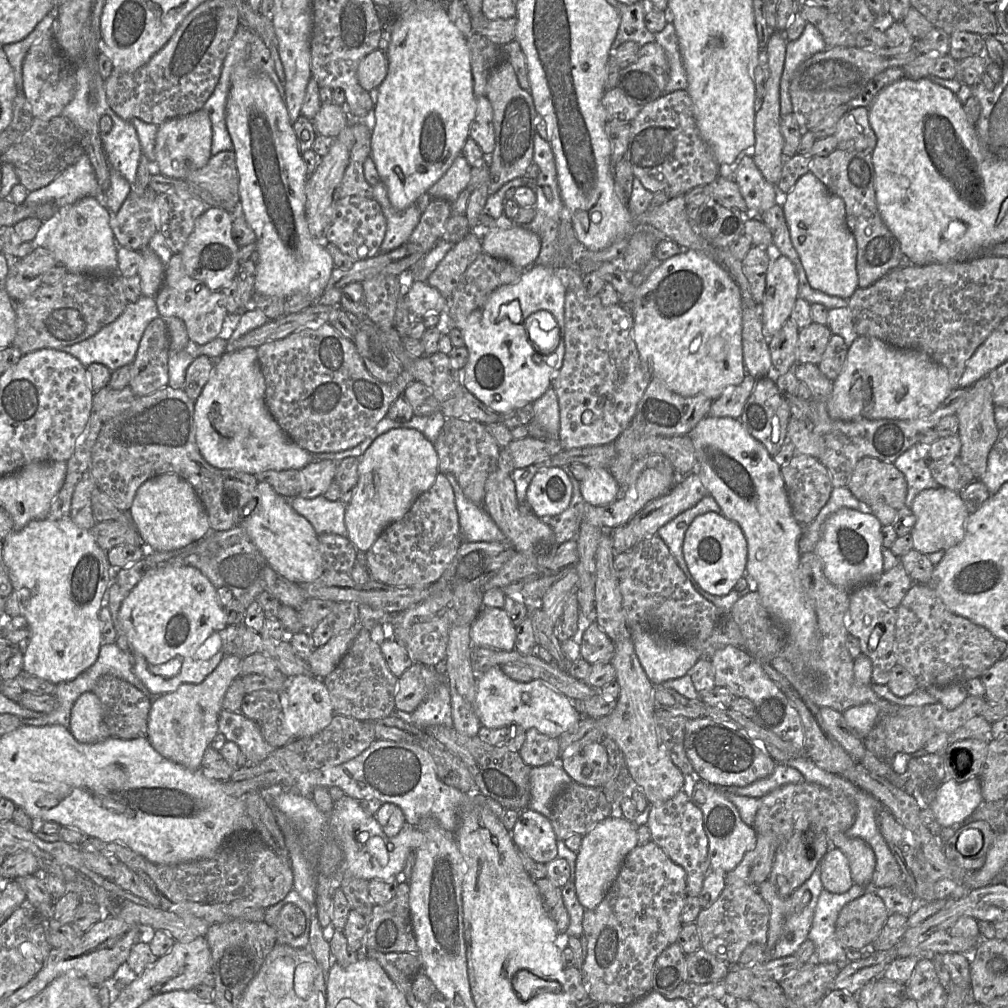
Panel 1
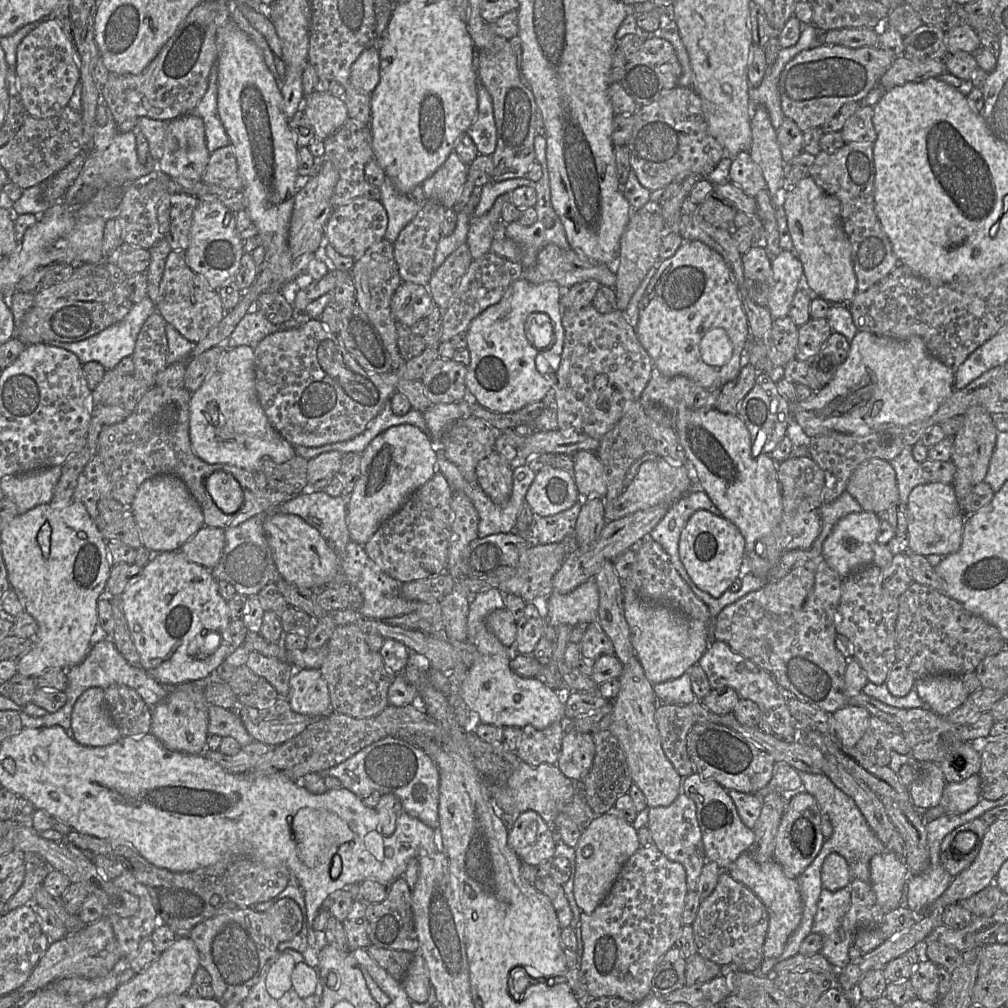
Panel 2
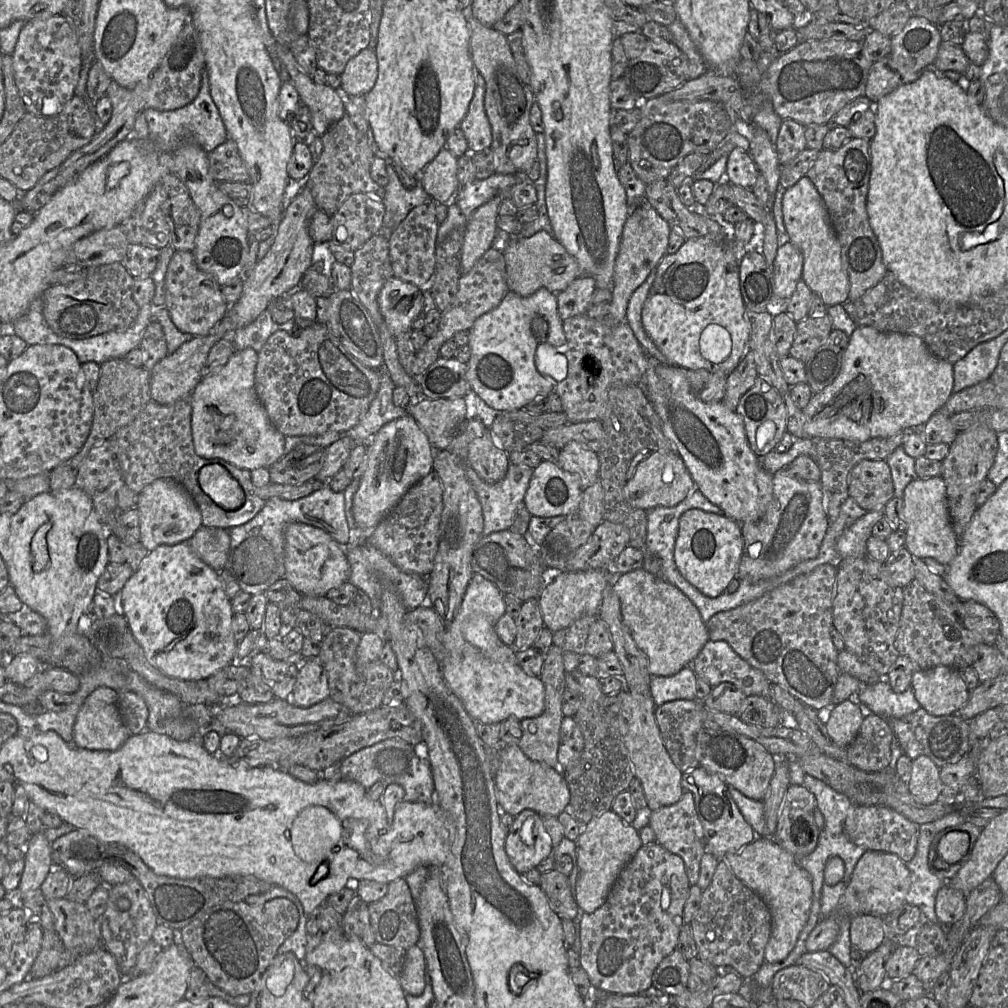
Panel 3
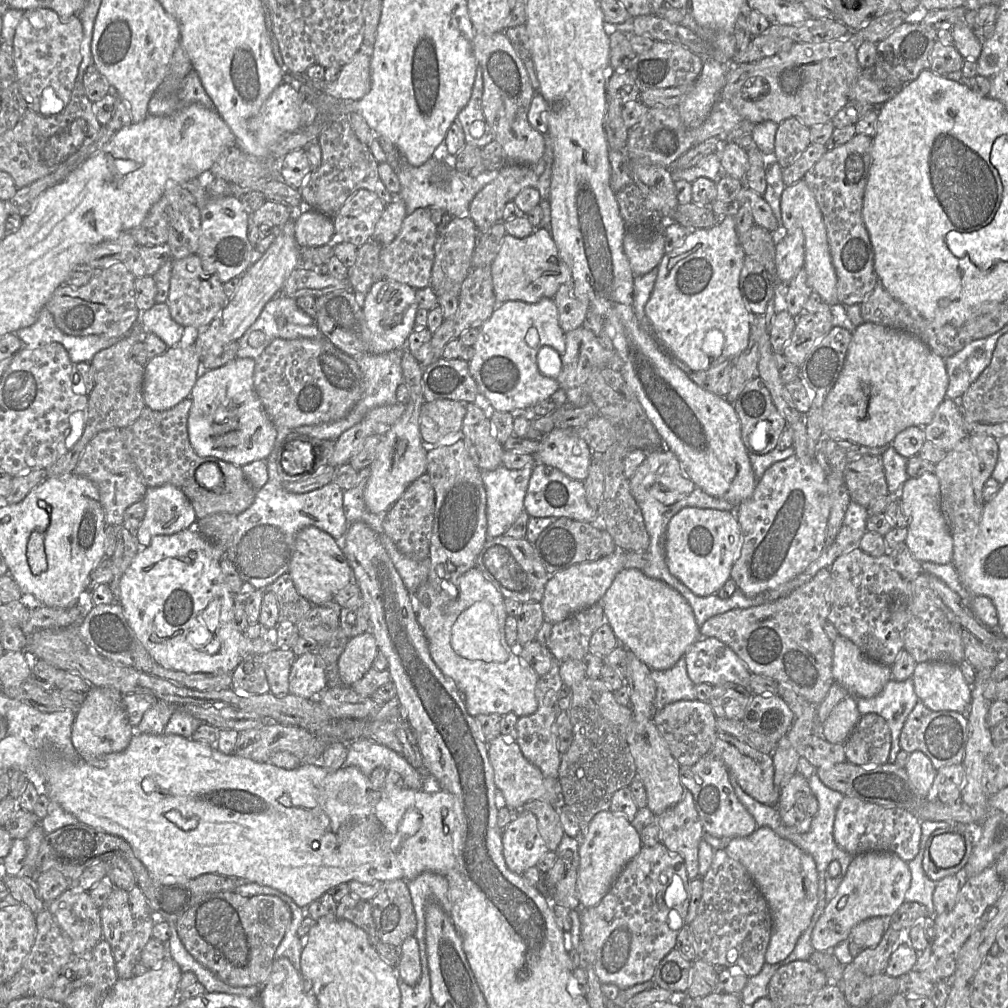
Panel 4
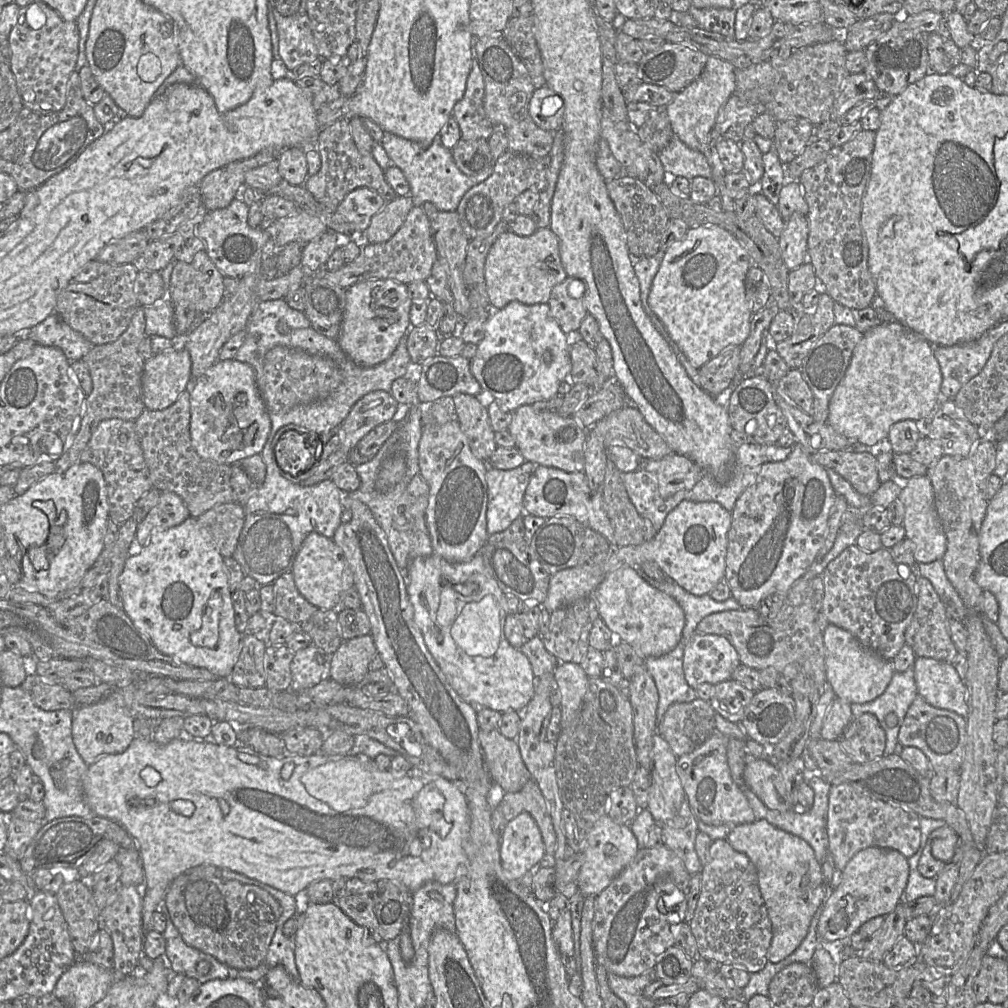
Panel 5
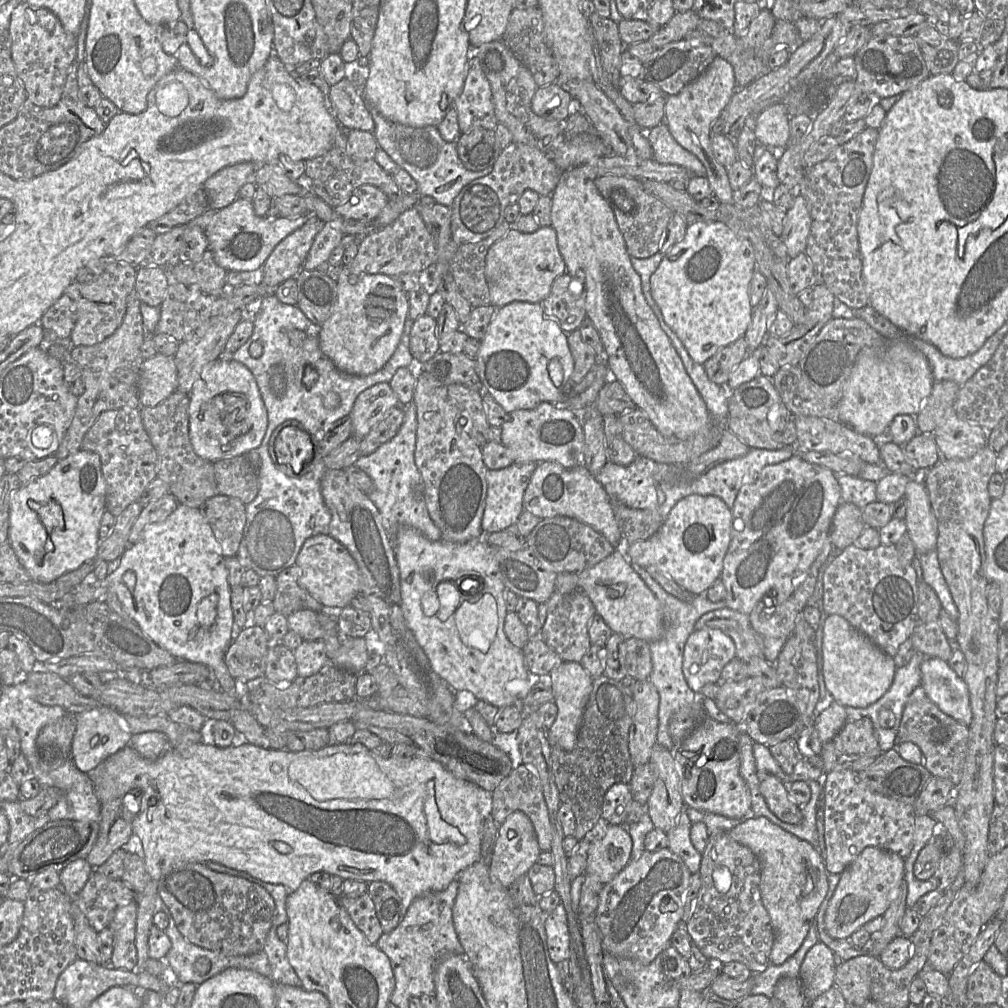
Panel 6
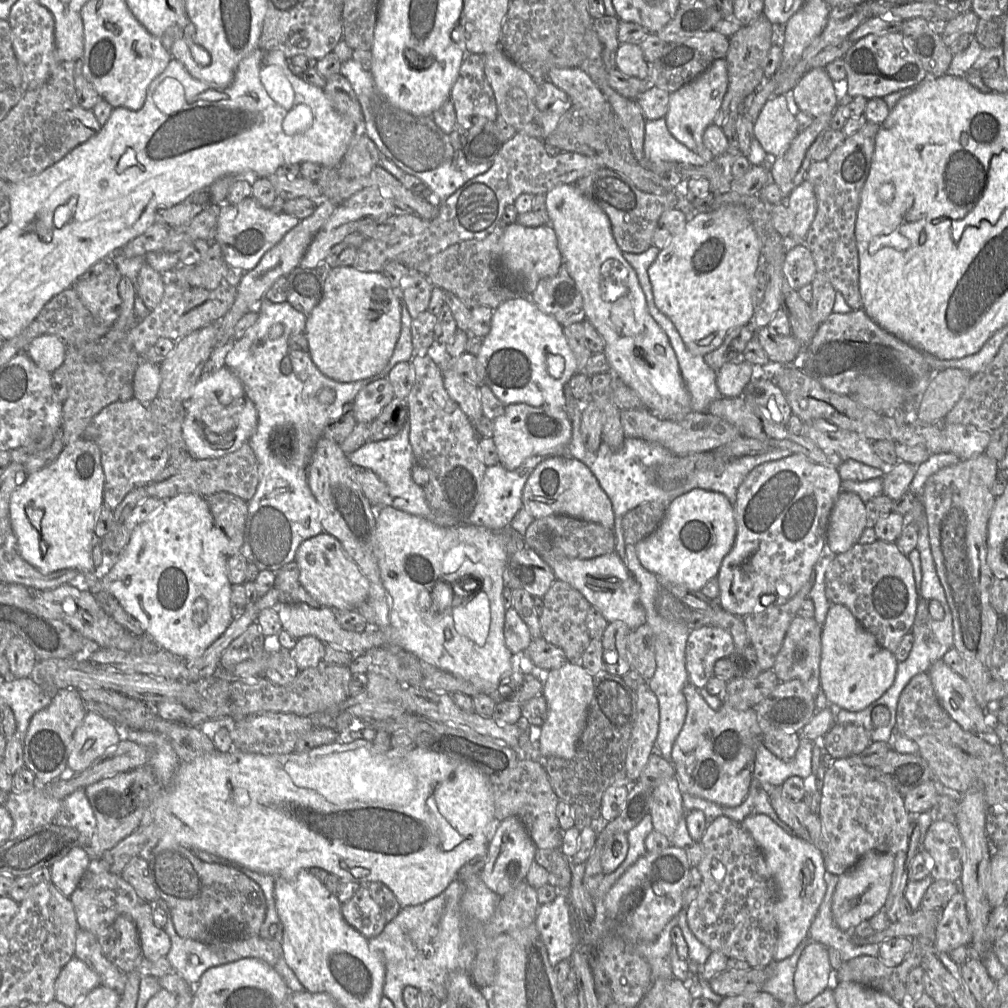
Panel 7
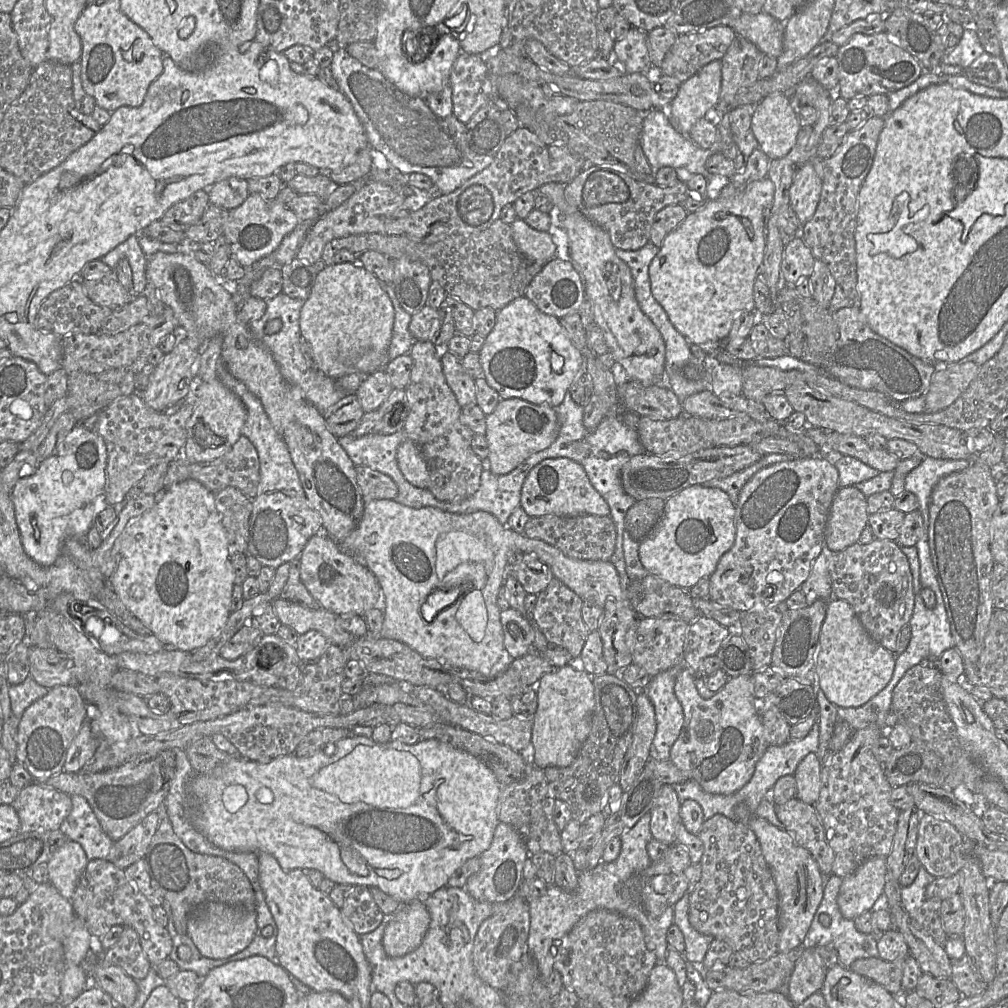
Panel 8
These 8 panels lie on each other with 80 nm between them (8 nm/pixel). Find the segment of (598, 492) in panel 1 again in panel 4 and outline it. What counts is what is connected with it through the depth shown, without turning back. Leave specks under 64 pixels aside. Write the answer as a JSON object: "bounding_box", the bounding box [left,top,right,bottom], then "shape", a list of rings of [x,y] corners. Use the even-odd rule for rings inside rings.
{"bounding_box":[533,427,593,482],"shape":[[[555,427],[539,442],[539,450],[535,455],[533,455],[535,456],[537,463],[555,467],[570,478],[583,482],[586,480],[593,458],[593,452],[588,444],[577,435],[575,428]]]}

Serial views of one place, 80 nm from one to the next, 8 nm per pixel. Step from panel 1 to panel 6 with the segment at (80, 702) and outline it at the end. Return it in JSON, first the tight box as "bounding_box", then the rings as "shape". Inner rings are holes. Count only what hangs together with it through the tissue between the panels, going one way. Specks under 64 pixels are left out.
{"bounding_box":[71,706,132,773],"shape":[[[101,706],[76,716],[71,758],[80,771],[84,773],[92,771],[105,758],[130,745],[132,734],[123,727],[122,719],[113,708]]]}

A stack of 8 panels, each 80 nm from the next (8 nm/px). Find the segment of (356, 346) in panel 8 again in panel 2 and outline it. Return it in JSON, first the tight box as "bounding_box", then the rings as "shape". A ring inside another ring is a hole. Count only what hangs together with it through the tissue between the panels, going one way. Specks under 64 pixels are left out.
{"bounding_box":[391,282,435,327],"shape":[[[402,282],[392,296],[391,312],[396,322],[411,327],[425,318],[433,305],[435,304],[427,286]]]}

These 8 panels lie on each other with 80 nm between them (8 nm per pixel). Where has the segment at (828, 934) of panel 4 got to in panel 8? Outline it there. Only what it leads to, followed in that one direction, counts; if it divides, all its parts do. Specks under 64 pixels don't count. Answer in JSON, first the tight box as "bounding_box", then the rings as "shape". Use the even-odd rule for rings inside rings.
{"bounding_box":[837,857,886,920],"shape":[[[872,857],[845,876],[837,897],[842,916],[854,920],[863,912],[878,907],[884,894],[886,874],[886,857]]]}

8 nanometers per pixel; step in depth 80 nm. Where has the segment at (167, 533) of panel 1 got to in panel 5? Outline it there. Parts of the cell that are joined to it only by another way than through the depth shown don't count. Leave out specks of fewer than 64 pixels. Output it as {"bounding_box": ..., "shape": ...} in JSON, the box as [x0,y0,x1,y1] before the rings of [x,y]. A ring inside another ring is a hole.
{"bounding_box":[135,491,190,546],"shape":[[[162,491],[158,503],[138,523],[135,538],[145,546],[153,529],[168,529],[183,523],[190,512],[180,496],[170,491]]]}

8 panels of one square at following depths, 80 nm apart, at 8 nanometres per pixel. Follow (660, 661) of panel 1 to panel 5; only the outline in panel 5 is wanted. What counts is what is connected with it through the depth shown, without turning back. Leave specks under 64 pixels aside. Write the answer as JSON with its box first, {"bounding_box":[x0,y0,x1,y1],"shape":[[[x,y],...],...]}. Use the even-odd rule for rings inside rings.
{"bounding_box":[592,566,685,657],"shape":[[[621,566],[608,573],[592,596],[606,626],[641,657],[662,656],[679,643],[685,625],[683,609],[674,598],[648,584],[633,567]]]}

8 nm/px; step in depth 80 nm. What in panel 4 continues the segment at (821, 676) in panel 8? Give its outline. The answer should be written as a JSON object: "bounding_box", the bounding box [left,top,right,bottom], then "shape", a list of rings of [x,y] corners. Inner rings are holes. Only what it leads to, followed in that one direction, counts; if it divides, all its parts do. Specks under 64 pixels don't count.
{"bounding_box":[832,635,892,698],"shape":[[[839,635],[833,641],[832,674],[856,698],[871,698],[892,679],[891,667],[866,657],[852,641]]]}

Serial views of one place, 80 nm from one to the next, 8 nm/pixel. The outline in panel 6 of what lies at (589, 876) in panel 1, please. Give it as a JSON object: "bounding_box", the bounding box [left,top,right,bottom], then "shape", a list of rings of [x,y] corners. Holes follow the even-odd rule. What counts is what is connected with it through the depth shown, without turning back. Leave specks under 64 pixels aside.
{"bounding_box":[585,824,633,884],"shape":[[[609,824],[603,837],[590,842],[585,872],[596,875],[603,884],[607,884],[629,864],[632,847],[633,841],[626,827]]]}

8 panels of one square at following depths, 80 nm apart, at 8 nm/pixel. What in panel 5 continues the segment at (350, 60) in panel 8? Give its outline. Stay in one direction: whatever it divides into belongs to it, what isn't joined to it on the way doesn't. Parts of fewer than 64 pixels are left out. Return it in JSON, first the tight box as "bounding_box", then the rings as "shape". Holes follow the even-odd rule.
{"bounding_box":[381,131,493,212],"shape":[[[384,131],[381,144],[392,161],[392,166],[398,167],[407,179],[415,207],[431,202],[439,211],[456,212],[464,194],[493,173],[493,168],[488,168],[476,176],[463,174],[454,162],[452,150],[443,145],[440,135],[429,146],[422,146],[418,142]]]}

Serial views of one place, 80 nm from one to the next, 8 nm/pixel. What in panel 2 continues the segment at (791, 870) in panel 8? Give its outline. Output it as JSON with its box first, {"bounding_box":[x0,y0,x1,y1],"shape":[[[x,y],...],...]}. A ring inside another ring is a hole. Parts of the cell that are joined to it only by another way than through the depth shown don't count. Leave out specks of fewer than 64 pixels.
{"bounding_box":[728,852,803,958],"shape":[[[748,852],[742,853],[728,868],[728,872],[736,881],[750,889],[766,907],[768,932],[763,946],[763,955],[764,958],[779,957],[784,951],[787,940],[802,919],[803,905],[797,880],[788,878],[775,860],[758,863]]]}

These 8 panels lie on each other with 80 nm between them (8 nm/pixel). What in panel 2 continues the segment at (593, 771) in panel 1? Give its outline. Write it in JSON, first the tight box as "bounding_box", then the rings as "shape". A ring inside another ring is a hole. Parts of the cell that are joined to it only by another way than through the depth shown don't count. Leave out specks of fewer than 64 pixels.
{"bounding_box":[556,729,595,782],"shape":[[[568,729],[563,735],[556,765],[566,777],[578,782],[589,773],[594,756],[595,745],[592,735]]]}

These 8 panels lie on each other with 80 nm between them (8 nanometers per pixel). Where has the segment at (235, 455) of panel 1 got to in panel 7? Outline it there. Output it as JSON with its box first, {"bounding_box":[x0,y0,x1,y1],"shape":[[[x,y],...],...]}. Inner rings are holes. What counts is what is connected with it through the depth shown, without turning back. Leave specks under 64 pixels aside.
{"bounding_box":[182,366,258,459],"shape":[[[226,366],[207,370],[186,402],[182,425],[183,438],[194,459],[219,458],[238,450],[248,442],[258,423],[254,403],[248,398],[238,376]]]}

